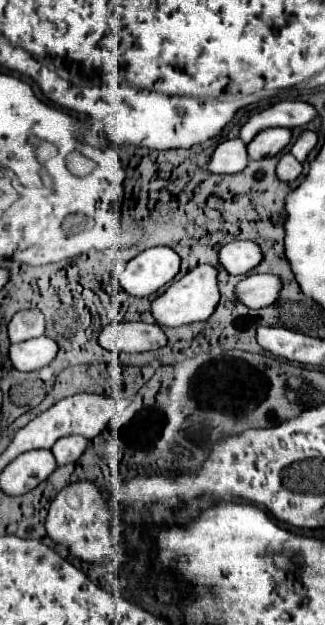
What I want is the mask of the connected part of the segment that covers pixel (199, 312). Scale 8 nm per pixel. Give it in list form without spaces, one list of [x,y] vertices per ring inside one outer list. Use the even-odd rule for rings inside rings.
[[[199,264],[189,270],[181,280],[173,282],[161,296],[151,302],[151,314],[157,324],[161,326],[181,326],[193,324],[197,320],[207,320],[219,302],[219,288],[217,288],[217,268],[211,264]]]

